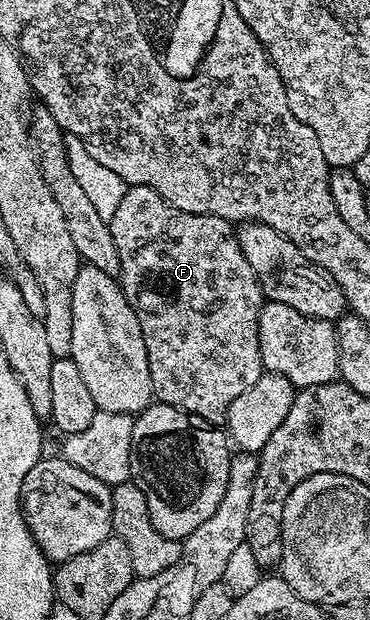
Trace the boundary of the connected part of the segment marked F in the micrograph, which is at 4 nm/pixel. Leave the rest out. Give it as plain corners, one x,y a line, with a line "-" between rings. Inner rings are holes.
129,186
123,200
119,200
119,208
115,208
115,216
108,219
108,224
111,237
115,242
115,250
119,254
121,288
125,291
131,308
137,313
139,328
143,332
143,344
147,344
147,364
151,368
154,399
165,402
168,406
179,408
202,423
224,423
225,414
231,408
235,396
243,396
243,392
247,392
247,388
251,388
251,384
255,384
263,373
259,352
259,316
263,305
263,295
255,272
251,272
251,264
247,264
247,256
243,256
239,248
234,223
210,214
183,212
183,208
175,208
167,200
163,200
159,192
151,188

